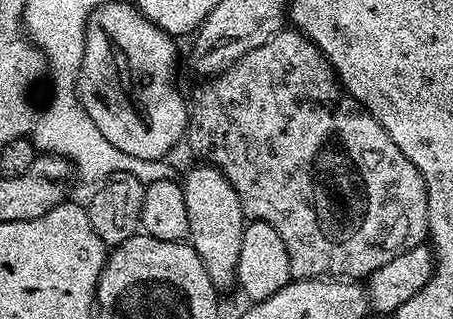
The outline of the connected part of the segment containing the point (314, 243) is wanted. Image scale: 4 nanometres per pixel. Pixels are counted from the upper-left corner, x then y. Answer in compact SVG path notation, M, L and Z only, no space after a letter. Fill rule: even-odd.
M294 29L278 31L269 41L265 41L265 45L257 45L257 49L245 53L245 57L237 60L232 67L208 78L204 83L207 84L196 93L195 100L192 98L189 103L185 143L191 146L193 154L200 155L200 160L225 173L229 185L237 189L241 209L248 220L260 219L281 233L281 241L285 241L285 249L289 253L292 280L342 277L348 281L363 281L381 269L381 265L389 265L393 257L401 257L401 253L420 246L428 238L427 190L417 165L413 165L413 161L409 161L409 157L405 157L397 145L393 145L393 137L389 137L382 125L367 114L363 106L344 89L342 83L335 78L331 62L323 56L321 49L317 49L309 36Z

